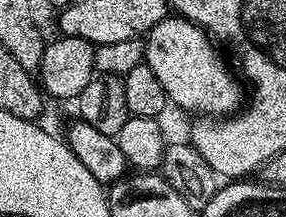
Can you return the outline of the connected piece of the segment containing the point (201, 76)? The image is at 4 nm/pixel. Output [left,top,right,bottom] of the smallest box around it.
[145,16,245,116]

